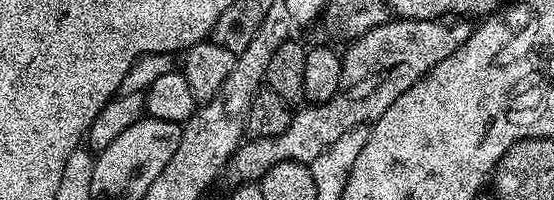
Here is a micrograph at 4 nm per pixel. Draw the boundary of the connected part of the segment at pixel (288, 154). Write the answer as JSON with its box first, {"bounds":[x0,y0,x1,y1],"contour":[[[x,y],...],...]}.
{"bounds":[225,18,472,182],"contour":[[[392,18],[387,24],[368,30],[368,34],[349,45],[342,57],[342,89],[328,102],[302,106],[290,117],[288,130],[275,136],[259,136],[238,145],[225,169],[225,179],[233,182],[258,182],[262,175],[280,162],[300,162],[309,165],[328,146],[337,144],[348,130],[373,125],[418,80],[442,64],[448,54],[456,54],[468,42],[472,24],[466,18],[441,20],[403,20]]]}

